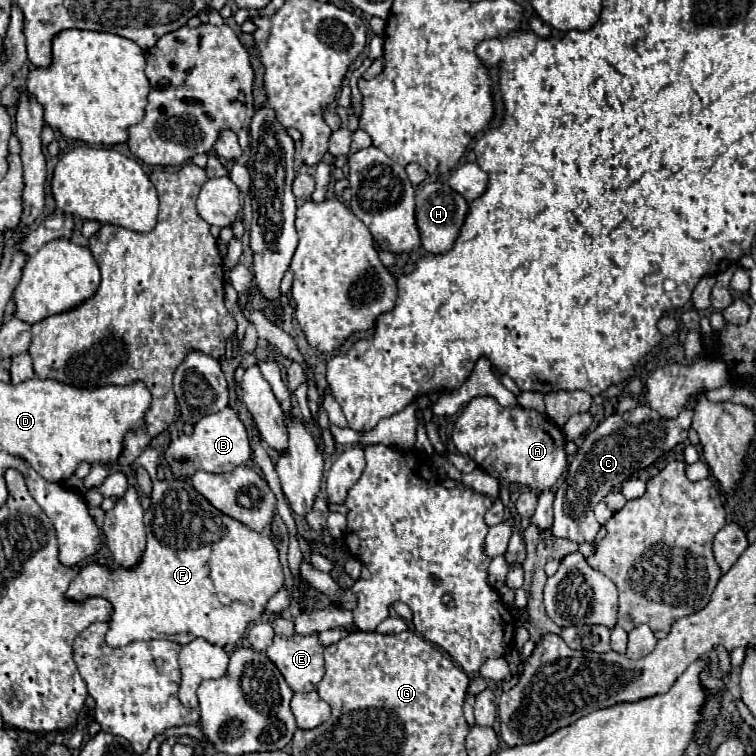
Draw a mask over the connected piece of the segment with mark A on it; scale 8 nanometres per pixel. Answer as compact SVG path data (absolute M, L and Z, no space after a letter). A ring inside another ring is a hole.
M489 395L475 397L463 407L463 411L455 423L455 429L453 429L453 443L461 455L469 455L483 471L487 471L495 479L505 481L505 483L519 483L537 493L551 489L567 467L565 437L561 433L561 427L551 423L551 419L547 415L543 415L535 409L525 409L521 405L513 407L513 409L501 407L495 401L495 397L489 397Z

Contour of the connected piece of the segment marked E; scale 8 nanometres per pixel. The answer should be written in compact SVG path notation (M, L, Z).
M317 633L307 637L293 635L289 639L275 637L267 649L267 657L275 663L295 693L313 691L325 675L323 647L319 645Z

